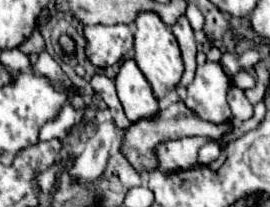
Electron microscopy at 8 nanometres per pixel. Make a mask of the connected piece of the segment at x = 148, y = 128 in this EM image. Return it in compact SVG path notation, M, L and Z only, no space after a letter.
M175 101L171 105L167 105L163 109L163 105L159 107L159 111L151 117L151 119L139 119L133 121L127 129L123 129L123 145L121 145L121 153L123 157L129 161L129 165L137 171L137 173L149 173L153 169L159 169L159 157L157 157L157 147L161 143L167 141L177 141L177 139L185 139L185 137L207 137L211 141L219 141L221 137L225 137L227 133L233 131L233 121L225 121L225 123L211 123L201 119L197 113L193 113L183 101Z

